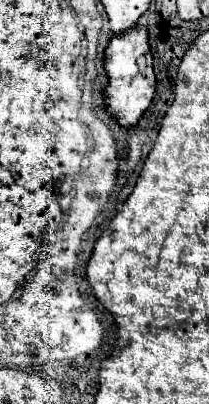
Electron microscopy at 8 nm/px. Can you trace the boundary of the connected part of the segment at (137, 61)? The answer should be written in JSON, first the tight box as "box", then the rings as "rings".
{"box":[105,26,155,128],"rings":[[[133,26],[129,34],[121,34],[109,42],[105,50],[105,70],[109,76],[109,86],[105,92],[105,106],[111,116],[125,128],[131,128],[139,122],[141,114],[149,108],[155,94],[155,74],[153,74],[153,54],[149,48],[149,32],[143,26]]]}

